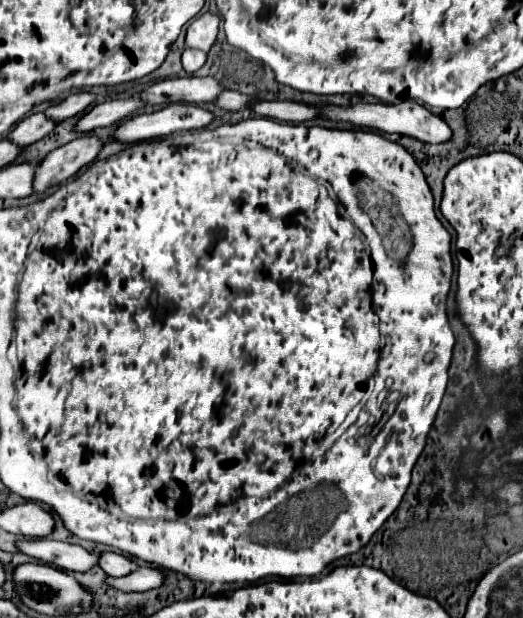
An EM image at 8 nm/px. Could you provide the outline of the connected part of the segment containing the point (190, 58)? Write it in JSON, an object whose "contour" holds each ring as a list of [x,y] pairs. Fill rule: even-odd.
{"contour":[[[186,48],[184,54],[182,54],[182,66],[188,74],[194,74],[196,70],[200,70],[206,62],[206,52],[202,50],[192,50],[192,48]]]}

